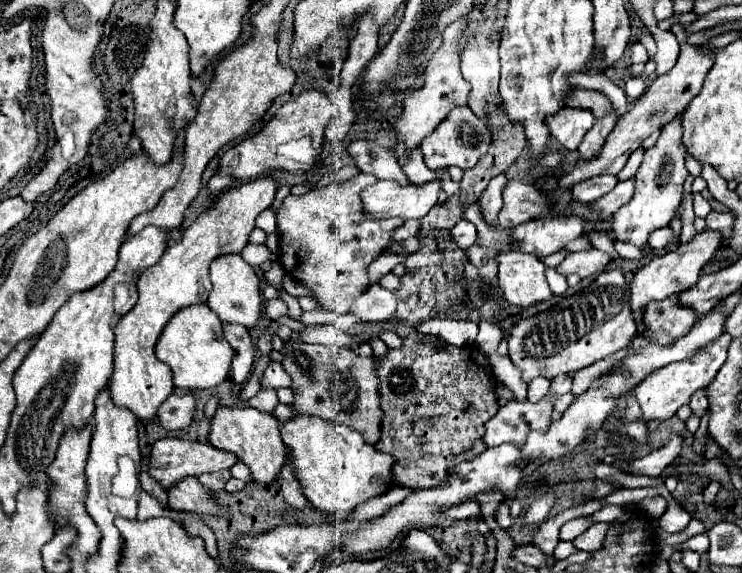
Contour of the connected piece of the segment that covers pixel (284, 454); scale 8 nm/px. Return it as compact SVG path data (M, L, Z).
M219 407L211 423L209 441L217 449L235 453L251 469L251 479L255 483L273 483L281 475L281 469L289 457L289 449L281 443L279 421L273 415L253 407Z

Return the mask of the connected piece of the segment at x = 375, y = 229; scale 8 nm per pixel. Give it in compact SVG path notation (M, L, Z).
M359 173L343 183L333 183L325 189L313 189L301 197L289 195L277 213L277 225L281 229L281 251L283 251L281 263L283 263L285 271L293 279L297 279L297 281L305 283L309 289L313 289L317 299L323 301L325 307L329 311L335 311L337 315L347 313L351 301L367 289L367 285L369 285L367 265L387 249L387 245L391 243L391 233L399 225L403 225L403 223L399 223L399 219L375 221L369 215L363 215L359 193L375 181L377 179L373 175Z

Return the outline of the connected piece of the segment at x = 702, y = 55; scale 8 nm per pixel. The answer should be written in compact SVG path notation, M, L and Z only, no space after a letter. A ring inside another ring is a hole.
M679 23L674 24L671 31L676 36L680 45L679 59L677 59L675 67L669 73L657 77L651 83L651 87L637 99L637 103L633 105L633 109L629 113L625 113L617 121L615 129L605 139L605 143L603 143L603 147L601 147L601 151L599 151L597 157L593 157L593 159L579 159L571 167L571 171L567 171L567 173L563 173L559 177L559 187L571 189L573 185L577 185L577 183L581 183L585 179L591 179L595 175L603 175L603 173L615 173L617 175L623 169L623 165L627 163L629 155L637 147L641 147L641 143L653 131L661 131L669 121L673 121L675 117L679 117L687 109L687 105L691 103L691 99L701 91L703 79L705 79L707 71L713 65L713 57L711 57L713 53L701 49L699 45L687 43L687 35L685 35L684 29Z

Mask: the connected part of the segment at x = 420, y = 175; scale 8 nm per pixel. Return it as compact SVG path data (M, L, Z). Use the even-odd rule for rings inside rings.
M413 151L413 153L407 157L407 163L405 163L403 171L407 173L409 181L411 181L411 183L417 183L417 185L427 183L427 181L431 181L431 179L441 179L441 181L445 183L445 179L449 177L447 171L437 171L437 173L435 173L435 171L431 171L431 169L427 169L427 165L423 163L419 151Z

